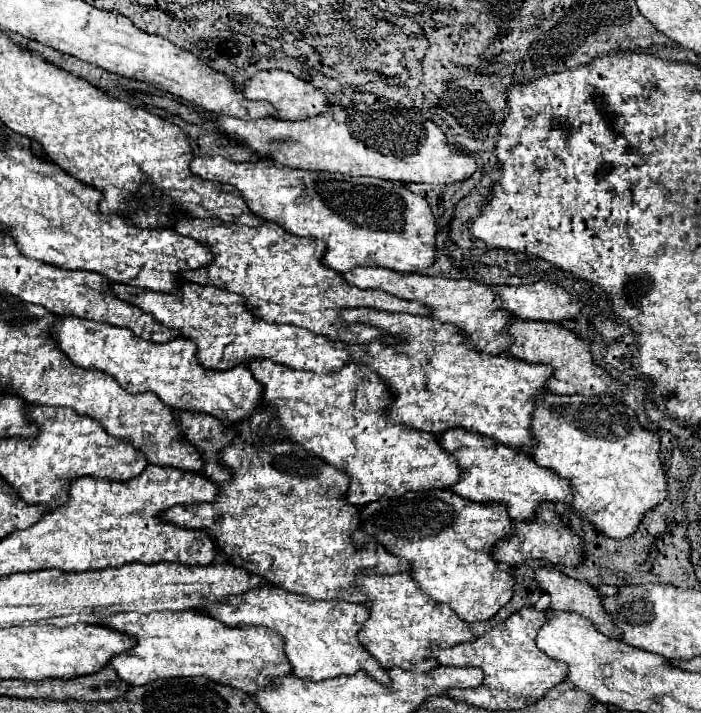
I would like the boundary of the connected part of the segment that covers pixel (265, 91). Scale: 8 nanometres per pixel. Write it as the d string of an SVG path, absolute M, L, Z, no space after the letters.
M259 71L255 73L241 89L243 97L247 99L263 99L269 101L275 109L273 117L275 119L289 119L289 121L299 121L299 119L309 119L319 113L325 113L329 109L329 103L321 91L317 91L311 83L295 77L293 73L287 71Z

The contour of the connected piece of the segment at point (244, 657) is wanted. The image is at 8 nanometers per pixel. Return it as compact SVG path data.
M155 611L155 613L111 613L111 617L103 617L99 625L109 627L113 631L125 633L135 639L135 645L121 655L115 655L107 665L119 673L119 677L129 685L147 685L155 679L167 677L209 677L213 681L237 687L245 693L251 693L257 687L263 687L271 677L283 677L291 673L291 665L283 653L281 635L265 627L227 627L217 619L203 615L199 611Z

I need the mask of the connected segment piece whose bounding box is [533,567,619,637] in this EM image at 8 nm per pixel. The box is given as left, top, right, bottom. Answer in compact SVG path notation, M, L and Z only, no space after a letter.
M537 567L533 577L541 585L541 589L551 597L551 609L579 613L581 617L589 619L603 635L619 635L617 627L611 623L601 605L597 589L593 589L589 583L577 581L551 567Z

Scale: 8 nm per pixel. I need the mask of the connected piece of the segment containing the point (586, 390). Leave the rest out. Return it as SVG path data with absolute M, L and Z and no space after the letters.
M515 319L509 325L509 337L511 345L507 347L505 355L529 361L529 363L547 363L553 365L553 375L547 381L545 389L557 395L603 395L603 393L615 393L623 391L621 381L611 379L601 367L593 365L591 353L589 353L589 343L581 341L575 333L565 327L559 327L557 323L539 323L539 321L523 321Z

